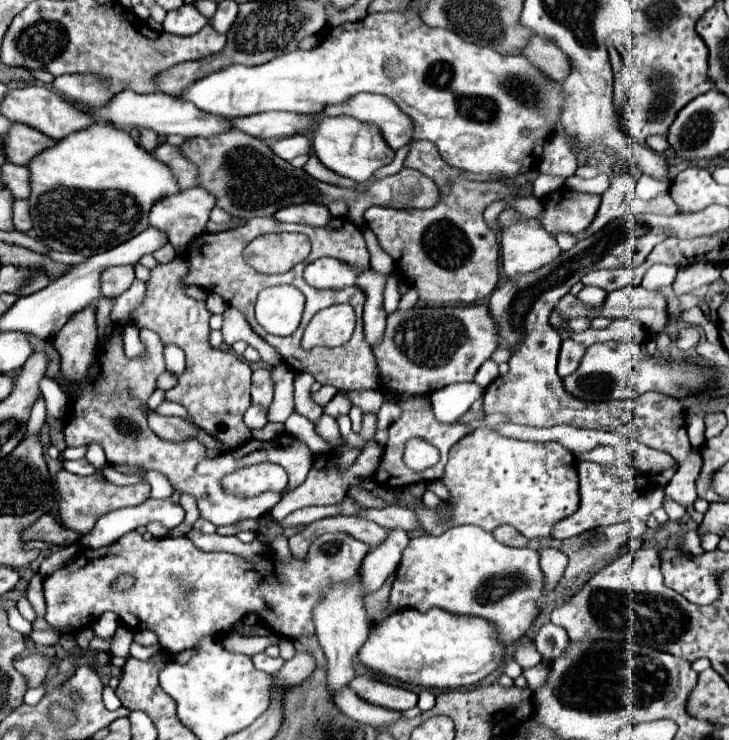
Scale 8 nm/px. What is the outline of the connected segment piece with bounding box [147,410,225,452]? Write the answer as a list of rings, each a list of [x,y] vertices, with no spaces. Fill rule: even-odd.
[[[153,410],[147,412],[147,420],[149,420],[149,428],[161,438],[161,440],[169,440],[169,442],[177,442],[177,440],[187,440],[187,438],[197,438],[199,442],[203,442],[203,446],[207,450],[215,450],[215,452],[225,452],[225,446],[209,436],[205,430],[197,428],[195,424],[183,420],[183,418],[167,418],[161,416]]]

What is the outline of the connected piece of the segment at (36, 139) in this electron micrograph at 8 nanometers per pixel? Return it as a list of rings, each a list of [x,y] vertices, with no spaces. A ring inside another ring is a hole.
[[[13,124],[3,140],[7,160],[13,164],[29,164],[31,158],[55,144],[55,140],[49,140],[49,136],[29,128],[27,124]]]

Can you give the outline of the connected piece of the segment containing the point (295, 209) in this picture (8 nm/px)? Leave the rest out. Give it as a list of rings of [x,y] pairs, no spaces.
[[[297,204],[297,206],[287,206],[275,212],[273,216],[279,222],[297,222],[297,224],[309,224],[315,228],[323,228],[331,222],[331,214],[325,206],[321,204]]]

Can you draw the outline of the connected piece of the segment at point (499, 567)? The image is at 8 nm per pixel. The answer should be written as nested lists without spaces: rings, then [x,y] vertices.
[[[453,526],[449,528],[447,532],[443,532],[441,536],[431,536],[431,534],[417,534],[409,540],[409,546],[403,550],[403,558],[399,562],[399,568],[397,568],[397,576],[395,576],[395,582],[393,582],[393,590],[391,590],[391,596],[389,596],[389,610],[391,612],[397,612],[401,608],[415,608],[419,612],[427,612],[431,608],[443,608],[443,610],[449,610],[453,614],[469,614],[469,616],[481,616],[493,624],[497,624],[501,636],[499,640],[509,646],[513,644],[517,638],[521,638],[529,628],[531,624],[537,620],[537,616],[541,614],[541,610],[545,610],[547,606],[553,604],[553,598],[547,594],[545,590],[545,576],[539,568],[539,552],[537,550],[531,550],[531,548],[513,548],[513,546],[505,546],[501,542],[495,540],[495,536],[483,528],[477,528],[477,526]]]

